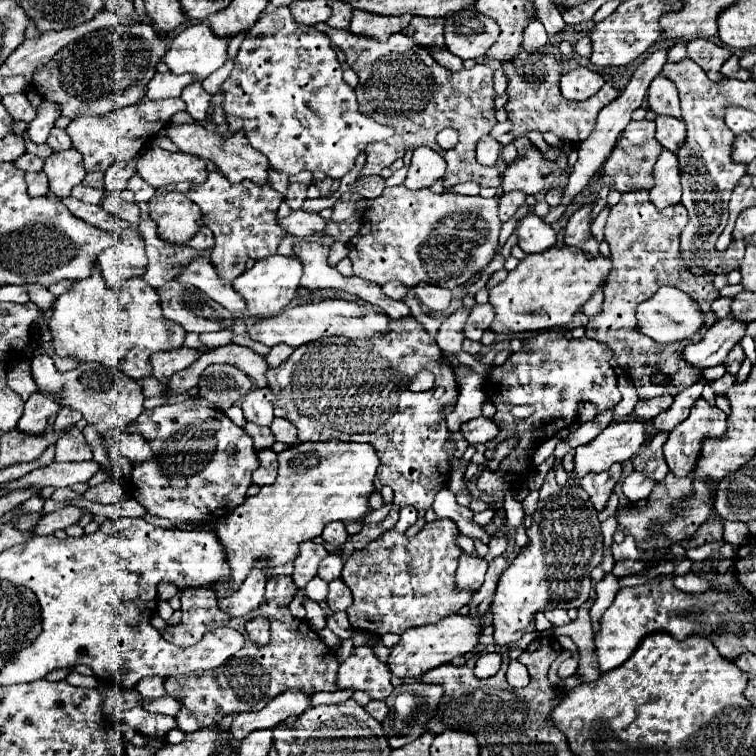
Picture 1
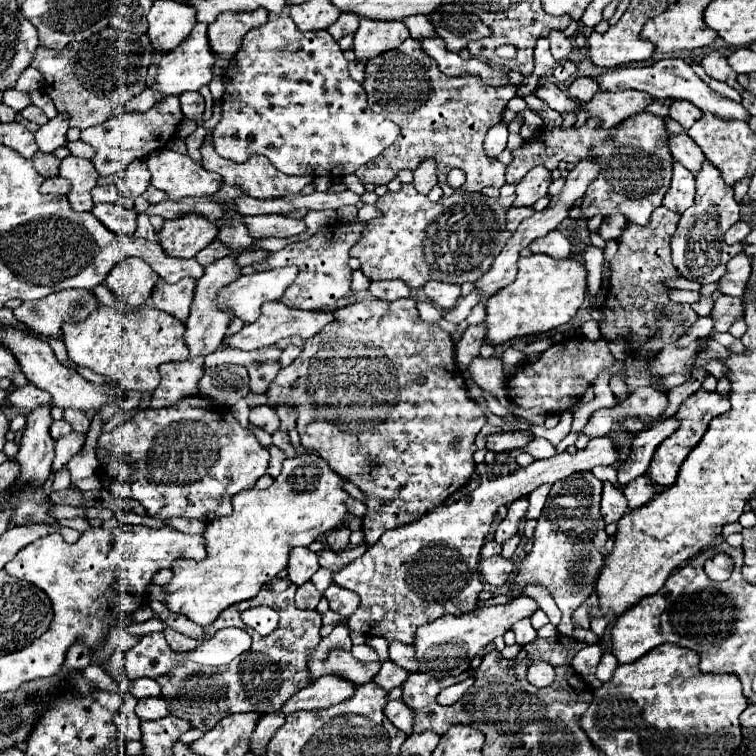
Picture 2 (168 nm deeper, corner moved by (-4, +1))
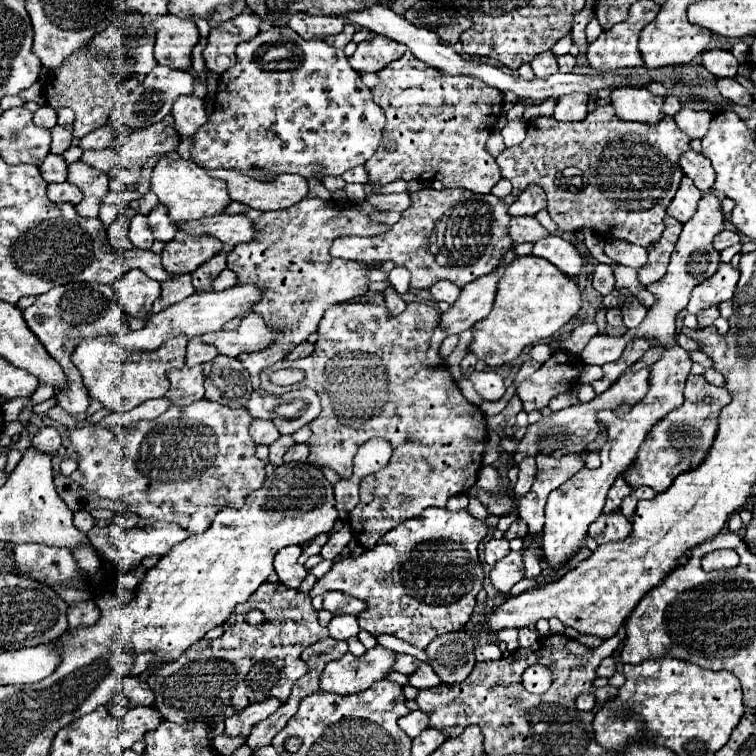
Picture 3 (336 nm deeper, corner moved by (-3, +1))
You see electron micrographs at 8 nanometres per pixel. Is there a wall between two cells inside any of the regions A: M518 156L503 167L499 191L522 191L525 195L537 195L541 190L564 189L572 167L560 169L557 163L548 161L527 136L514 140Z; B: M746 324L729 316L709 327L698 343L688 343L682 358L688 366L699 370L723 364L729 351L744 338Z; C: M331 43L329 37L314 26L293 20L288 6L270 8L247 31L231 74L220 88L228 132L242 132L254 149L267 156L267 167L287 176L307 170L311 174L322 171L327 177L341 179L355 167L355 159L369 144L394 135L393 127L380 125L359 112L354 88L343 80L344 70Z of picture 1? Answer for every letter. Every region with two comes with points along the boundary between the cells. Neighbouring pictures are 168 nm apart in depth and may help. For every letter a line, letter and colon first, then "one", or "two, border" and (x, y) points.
A: one
B: one
C: one

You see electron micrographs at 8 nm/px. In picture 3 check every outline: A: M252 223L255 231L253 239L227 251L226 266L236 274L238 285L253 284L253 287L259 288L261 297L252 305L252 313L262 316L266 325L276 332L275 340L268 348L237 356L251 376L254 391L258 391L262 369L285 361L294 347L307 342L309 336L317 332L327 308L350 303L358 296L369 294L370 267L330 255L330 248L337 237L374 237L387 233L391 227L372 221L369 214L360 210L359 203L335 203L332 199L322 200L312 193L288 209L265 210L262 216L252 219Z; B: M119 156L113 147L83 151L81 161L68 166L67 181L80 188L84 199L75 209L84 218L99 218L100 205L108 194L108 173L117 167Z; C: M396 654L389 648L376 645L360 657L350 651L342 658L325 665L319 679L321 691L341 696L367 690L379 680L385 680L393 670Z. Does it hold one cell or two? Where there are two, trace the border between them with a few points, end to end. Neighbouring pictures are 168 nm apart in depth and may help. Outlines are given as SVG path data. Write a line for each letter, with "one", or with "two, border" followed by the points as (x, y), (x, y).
A: one
B: two, border (81, 161), (89, 163), (107, 173)
C: one

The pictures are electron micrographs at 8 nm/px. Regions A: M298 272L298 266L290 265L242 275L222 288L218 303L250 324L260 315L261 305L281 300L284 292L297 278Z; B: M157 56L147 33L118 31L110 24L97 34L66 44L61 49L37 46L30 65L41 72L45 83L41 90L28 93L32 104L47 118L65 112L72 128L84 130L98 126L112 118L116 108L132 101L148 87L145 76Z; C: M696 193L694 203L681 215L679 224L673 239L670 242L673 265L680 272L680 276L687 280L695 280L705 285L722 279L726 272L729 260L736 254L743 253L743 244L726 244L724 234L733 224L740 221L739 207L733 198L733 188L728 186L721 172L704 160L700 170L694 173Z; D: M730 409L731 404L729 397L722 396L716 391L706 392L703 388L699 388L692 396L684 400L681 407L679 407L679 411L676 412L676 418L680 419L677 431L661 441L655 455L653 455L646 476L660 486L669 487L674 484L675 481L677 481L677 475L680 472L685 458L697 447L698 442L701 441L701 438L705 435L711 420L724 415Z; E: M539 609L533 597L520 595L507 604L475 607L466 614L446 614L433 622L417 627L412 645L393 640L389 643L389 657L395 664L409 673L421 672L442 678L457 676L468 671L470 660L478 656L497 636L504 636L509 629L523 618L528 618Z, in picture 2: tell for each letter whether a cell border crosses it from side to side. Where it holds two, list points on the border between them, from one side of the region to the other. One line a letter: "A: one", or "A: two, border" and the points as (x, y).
A: one
B: two, border (42, 88), (50, 97), (58, 112)
C: one
D: one
E: two, border (412, 645), (413, 658), (417, 662), (418, 670)

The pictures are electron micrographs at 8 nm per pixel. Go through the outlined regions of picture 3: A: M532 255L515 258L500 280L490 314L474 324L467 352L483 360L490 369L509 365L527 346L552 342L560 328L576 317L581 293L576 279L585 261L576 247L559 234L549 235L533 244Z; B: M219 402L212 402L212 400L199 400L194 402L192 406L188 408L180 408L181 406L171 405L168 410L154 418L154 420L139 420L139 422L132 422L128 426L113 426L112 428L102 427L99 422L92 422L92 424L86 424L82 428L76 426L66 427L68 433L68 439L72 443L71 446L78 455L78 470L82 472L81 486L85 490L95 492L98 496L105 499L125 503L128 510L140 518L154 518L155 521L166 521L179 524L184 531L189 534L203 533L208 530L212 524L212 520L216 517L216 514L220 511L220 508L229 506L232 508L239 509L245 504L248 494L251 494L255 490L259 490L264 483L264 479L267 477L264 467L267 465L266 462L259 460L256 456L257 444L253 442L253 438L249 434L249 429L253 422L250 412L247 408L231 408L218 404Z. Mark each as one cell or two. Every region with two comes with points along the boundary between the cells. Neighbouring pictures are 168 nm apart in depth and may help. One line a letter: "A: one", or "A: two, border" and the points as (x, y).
A: two, border (532, 255), (547, 259), (565, 275), (575, 279)
B: one

